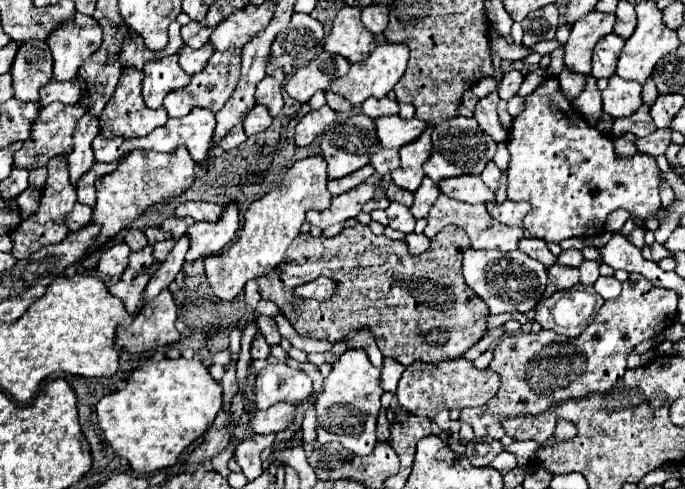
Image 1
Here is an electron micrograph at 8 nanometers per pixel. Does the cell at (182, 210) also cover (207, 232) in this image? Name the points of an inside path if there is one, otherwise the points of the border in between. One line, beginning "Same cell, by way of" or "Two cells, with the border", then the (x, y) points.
Two cells, with the border (193, 222), (219, 222), (220, 216), (223, 214), (224, 208)

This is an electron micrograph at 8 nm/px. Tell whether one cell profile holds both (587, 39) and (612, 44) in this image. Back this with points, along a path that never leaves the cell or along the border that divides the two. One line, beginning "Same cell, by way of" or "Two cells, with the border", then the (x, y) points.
Two cells, with the border (592, 75), (592, 56), (595, 45), (597, 45), (597, 43), (601, 39), (603, 39), (603, 37), (606, 37), (607, 35), (613, 33)

